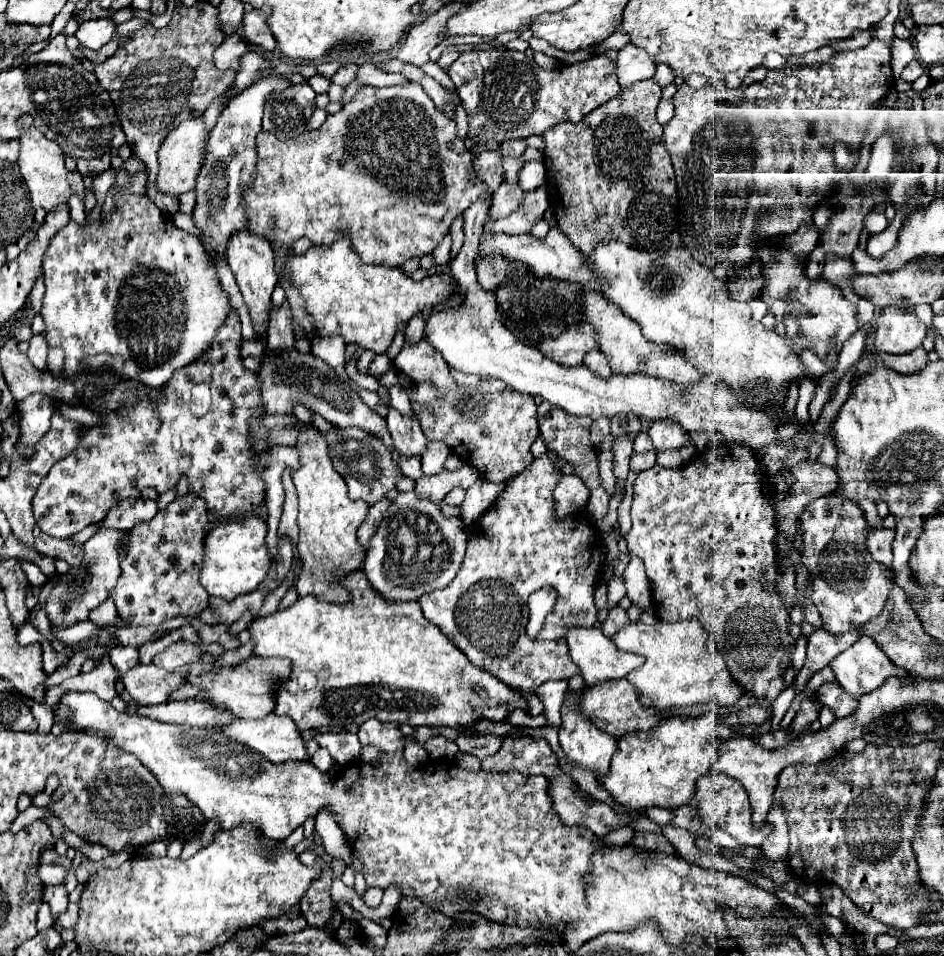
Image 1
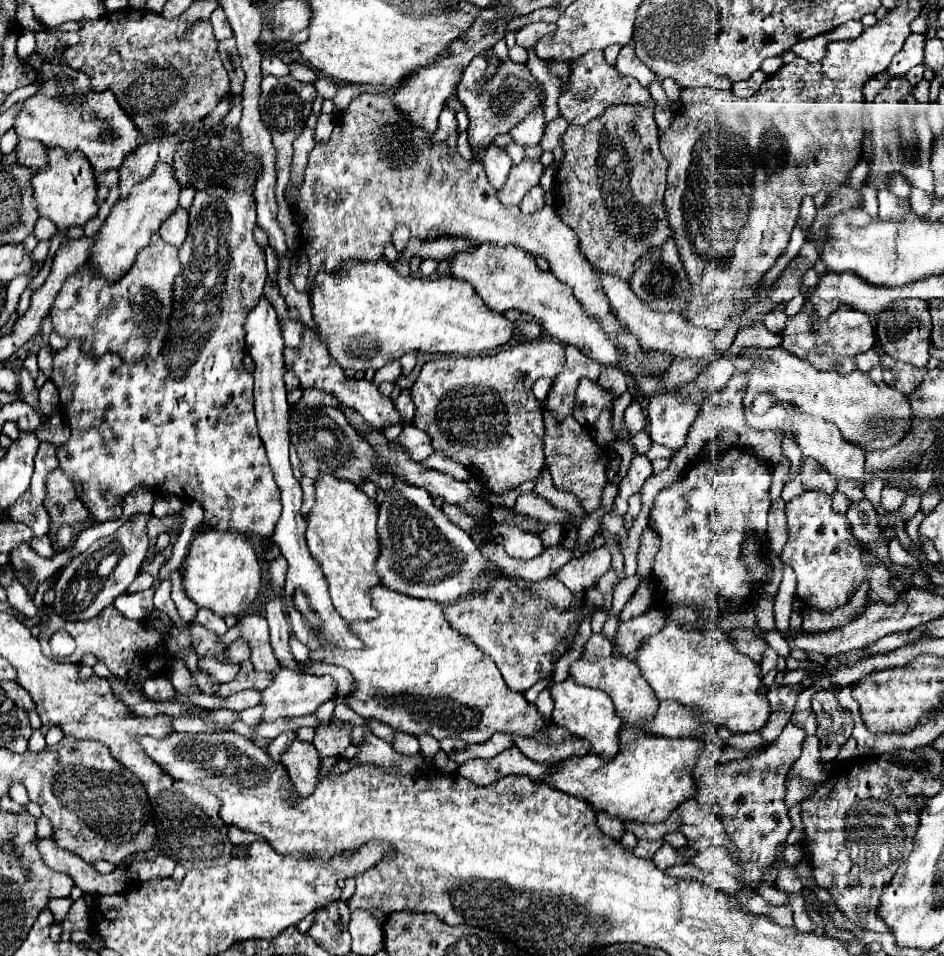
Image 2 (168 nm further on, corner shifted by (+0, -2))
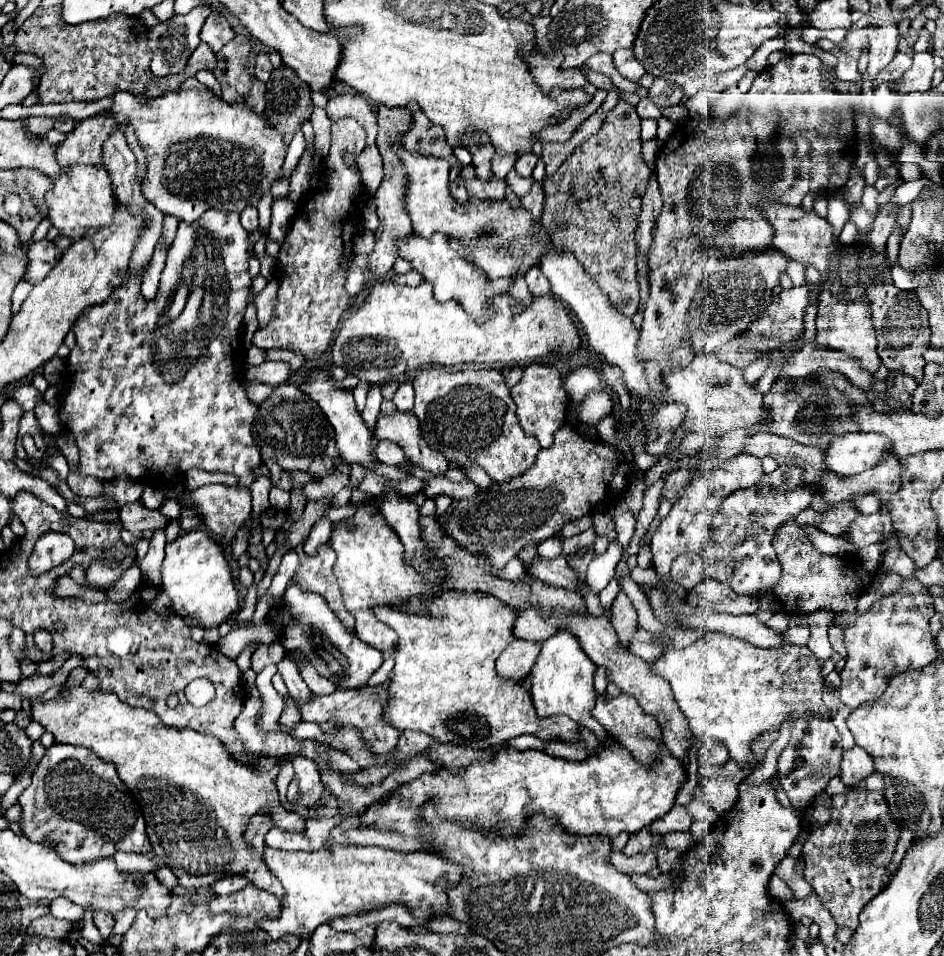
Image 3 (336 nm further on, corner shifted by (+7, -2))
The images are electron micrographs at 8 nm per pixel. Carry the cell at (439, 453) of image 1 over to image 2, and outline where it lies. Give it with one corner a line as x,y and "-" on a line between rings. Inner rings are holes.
405,426
397,440
405,446
411,460
415,460
415,462
421,462
433,454
431,440
427,440
427,434
415,426

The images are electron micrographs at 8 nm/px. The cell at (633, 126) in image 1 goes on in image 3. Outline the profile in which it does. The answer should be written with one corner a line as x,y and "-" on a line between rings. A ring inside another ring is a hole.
624,100
608,112
600,130
592,134
586,142
582,142
566,162
568,170
558,170
548,184
544,184
544,212
540,216
540,224
544,224
550,232
554,232
554,242
572,250
594,282
608,294
612,306
616,306
624,316
632,318
640,304
638,290
638,270
636,270
636,242
634,232
638,228
638,216
642,210
642,198
646,194
648,180
652,176
652,168
642,158
642,140
640,140
640,116
636,108

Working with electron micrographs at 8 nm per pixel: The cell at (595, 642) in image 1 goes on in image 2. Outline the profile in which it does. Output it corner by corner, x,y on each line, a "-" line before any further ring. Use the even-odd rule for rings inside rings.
609,656
605,660
597,660
597,662
587,662
587,660
577,660
571,666
571,676
575,678
577,684
589,686
589,688
599,688
603,692
607,692
615,704
615,714
623,720
623,722
649,722
653,720
659,700
655,698
655,694
651,692
651,686
647,686
647,682
643,680
641,670
637,668
635,662
631,662
629,658
621,656

